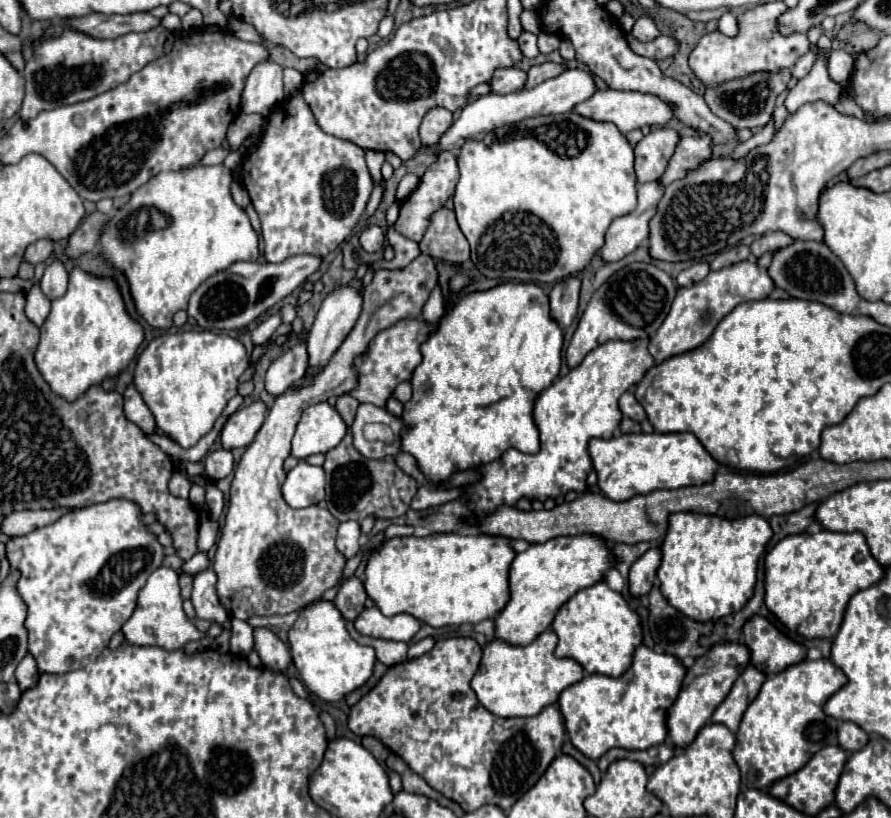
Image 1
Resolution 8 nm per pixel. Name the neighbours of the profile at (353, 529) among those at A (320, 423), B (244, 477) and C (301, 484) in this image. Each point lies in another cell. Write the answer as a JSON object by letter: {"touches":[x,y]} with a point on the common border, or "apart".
{"A":"apart","B":{"touches":[336,546]},"C":"apart"}

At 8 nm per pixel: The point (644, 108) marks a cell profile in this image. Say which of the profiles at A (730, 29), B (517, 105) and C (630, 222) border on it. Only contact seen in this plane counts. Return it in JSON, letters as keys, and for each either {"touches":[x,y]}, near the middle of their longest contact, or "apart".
{"A":"apart","B":{"touches":[585,99]},"C":"apart"}

